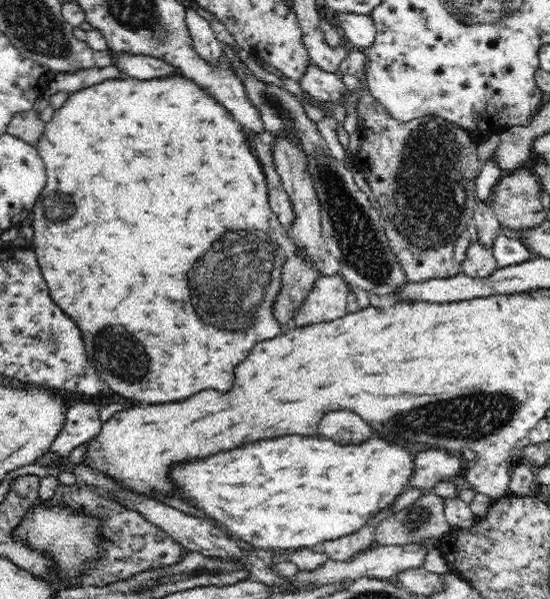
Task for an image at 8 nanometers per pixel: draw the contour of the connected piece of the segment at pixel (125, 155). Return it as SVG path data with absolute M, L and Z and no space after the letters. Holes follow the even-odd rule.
M170 76L168 80L154 79L146 82L134 78L111 79L84 88L80 92L70 93L64 106L54 110L52 119L45 124L44 132L35 147L44 161L48 184L45 184L42 196L34 206L34 222L29 220L34 230L32 250L36 252L40 274L48 285L52 302L58 304L80 326L88 350L88 360L101 379L124 398L132 398L146 404L166 404L186 400L188 396L194 396L204 388L216 388L218 392L228 392L228 388L232 388L232 372L236 364L240 364L240 360L246 360L248 352L259 342L276 338L283 333L280 321L272 314L272 304L280 294L282 280L280 272L290 249L285 228L280 225L281 222L268 204L268 186L264 180L264 172L260 168L260 162L254 158L252 148L248 148L248 140L244 140L242 124L238 124L232 118L232 114L222 104L216 102L214 96L198 88L185 76ZM66 206L72 206L74 212L64 218L62 208ZM230 230L264 230L264 232L230 232Z

